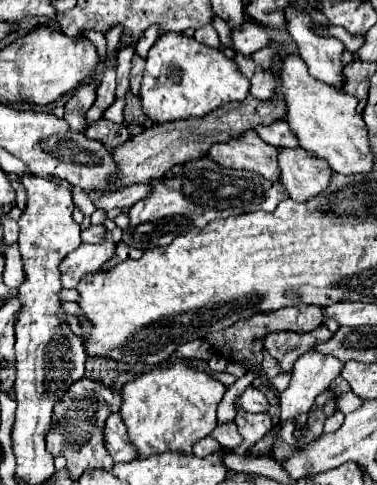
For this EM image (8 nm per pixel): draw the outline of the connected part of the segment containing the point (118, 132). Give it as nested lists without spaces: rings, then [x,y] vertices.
[[[102,118],[94,126],[86,128],[86,136],[100,140],[104,146],[116,148],[120,142],[126,142],[130,138],[130,132],[124,124],[114,124],[114,122],[108,122]]]

